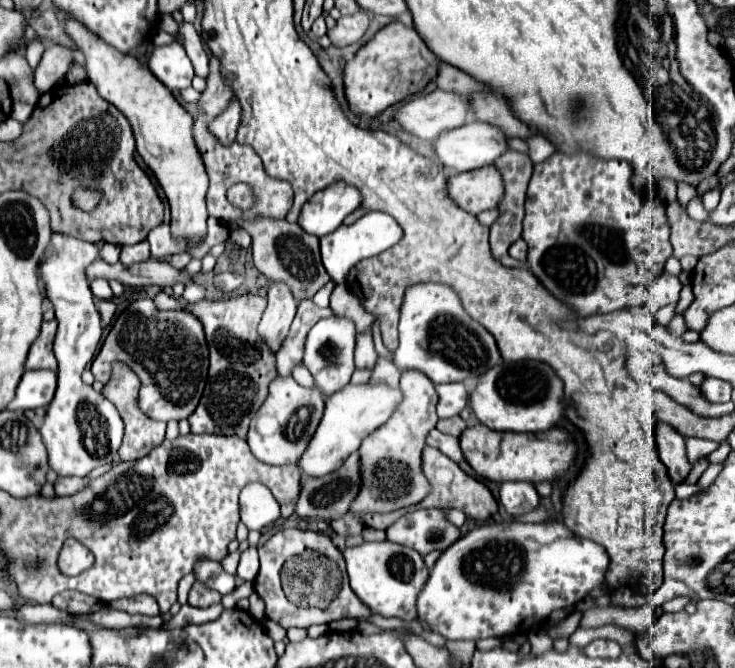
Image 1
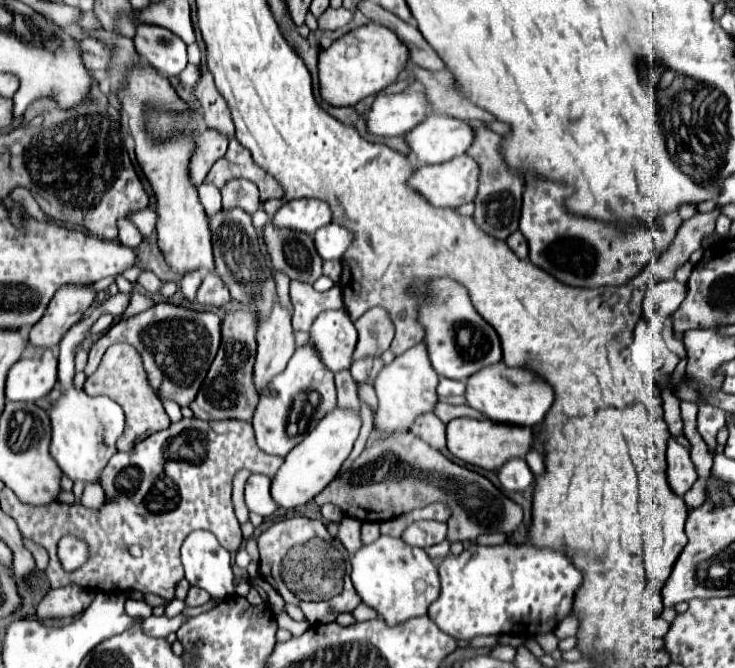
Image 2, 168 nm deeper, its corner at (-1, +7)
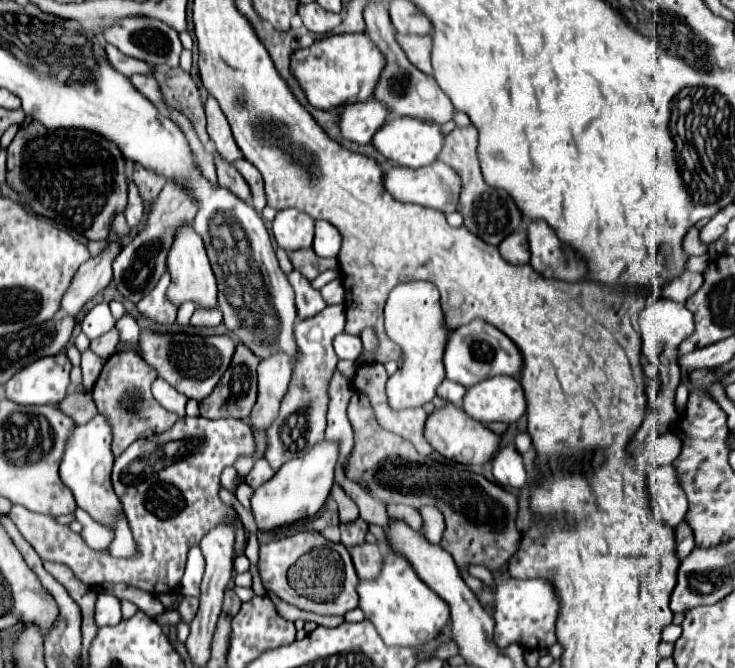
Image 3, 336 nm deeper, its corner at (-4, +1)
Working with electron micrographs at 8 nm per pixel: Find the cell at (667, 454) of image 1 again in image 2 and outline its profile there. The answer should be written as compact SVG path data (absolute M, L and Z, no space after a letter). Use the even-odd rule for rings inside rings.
M674 437L668 441L668 453L666 453L666 479L670 489L682 497L696 481L696 469L690 461L690 453L686 447L678 445Z

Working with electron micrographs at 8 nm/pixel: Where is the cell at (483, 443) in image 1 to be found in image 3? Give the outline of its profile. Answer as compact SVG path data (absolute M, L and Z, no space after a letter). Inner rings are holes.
M451 403L445 405L443 409L437 409L433 415L429 415L425 435L427 441L433 443L437 453L461 465L483 465L495 457L495 451L501 449L501 435L489 431L479 421L471 419L463 409L457 409Z

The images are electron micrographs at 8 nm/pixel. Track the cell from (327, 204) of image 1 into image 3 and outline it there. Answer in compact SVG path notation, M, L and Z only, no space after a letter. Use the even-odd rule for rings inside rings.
M281 209L273 219L273 235L277 245L285 251L311 247L315 237L315 219L299 209Z

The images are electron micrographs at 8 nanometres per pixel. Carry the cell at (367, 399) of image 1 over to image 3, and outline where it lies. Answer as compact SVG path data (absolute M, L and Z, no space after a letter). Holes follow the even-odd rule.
M323 439L303 457L291 459L285 465L281 465L281 469L273 475L273 479L269 479L263 487L257 487L251 497L251 509L259 529L269 531L279 525L287 525L315 515L331 493L337 461L339 461L339 443Z

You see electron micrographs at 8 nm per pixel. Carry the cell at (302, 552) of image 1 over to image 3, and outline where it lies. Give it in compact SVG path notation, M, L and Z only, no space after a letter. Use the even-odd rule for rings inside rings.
M303 529L291 537L281 537L261 545L259 573L265 589L271 589L283 601L303 611L317 615L345 615L359 605L359 597L355 593L359 578L348 548L341 543L335 545L327 541L313 529Z

